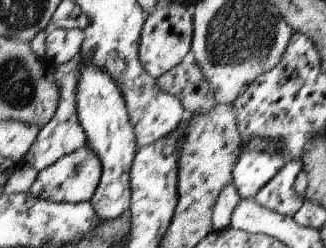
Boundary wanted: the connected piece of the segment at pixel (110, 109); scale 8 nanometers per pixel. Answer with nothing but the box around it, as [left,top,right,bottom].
[77,60,139,221]

